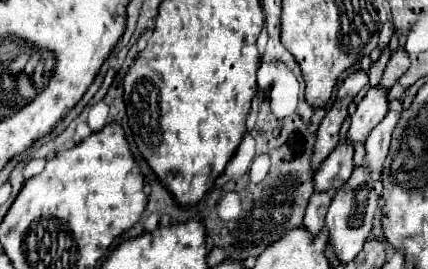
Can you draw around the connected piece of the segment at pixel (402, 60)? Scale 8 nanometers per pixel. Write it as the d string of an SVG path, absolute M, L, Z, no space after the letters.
M399 48L399 50L391 56L391 60L389 60L385 72L383 72L383 78L379 80L377 86L389 90L389 88L407 72L407 68L409 68L409 56L407 56L407 52L405 52L403 48Z

